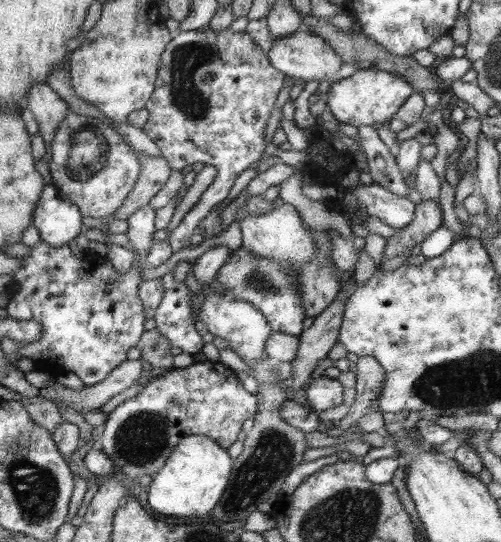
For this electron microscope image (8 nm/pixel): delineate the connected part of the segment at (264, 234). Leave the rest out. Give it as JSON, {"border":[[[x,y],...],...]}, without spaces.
{"border":[[[282,204],[268,213],[254,216],[243,206],[238,211],[237,219],[240,219],[243,245],[260,256],[277,262],[290,260],[296,264],[308,262],[315,257],[315,240],[295,206]]]}

